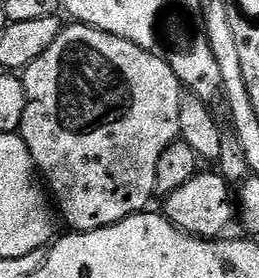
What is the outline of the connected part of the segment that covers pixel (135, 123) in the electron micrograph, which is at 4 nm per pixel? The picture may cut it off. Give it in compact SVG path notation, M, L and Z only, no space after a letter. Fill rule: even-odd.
M70 23L62 28L60 35L56 35L56 43L52 43L52 47L48 47L48 51L44 51L44 55L40 55L40 59L36 59L21 74L26 92L26 106L24 107L20 136L24 139L28 151L32 155L35 170L44 178L48 189L48 184L50 184L49 192L52 197L52 192L54 192L53 200L56 202L57 212L60 217L60 212L62 212L67 230L87 233L115 225L132 215L143 212L149 206L146 204L156 197L156 167L160 167L160 155L164 155L164 151L168 151L168 147L173 141L179 140L180 111L184 100L182 82L176 77L176 72L170 66L169 60L165 56L157 57L156 54L157 52L136 47L136 43L132 43L128 39L120 39L111 33L94 29L91 25Z

